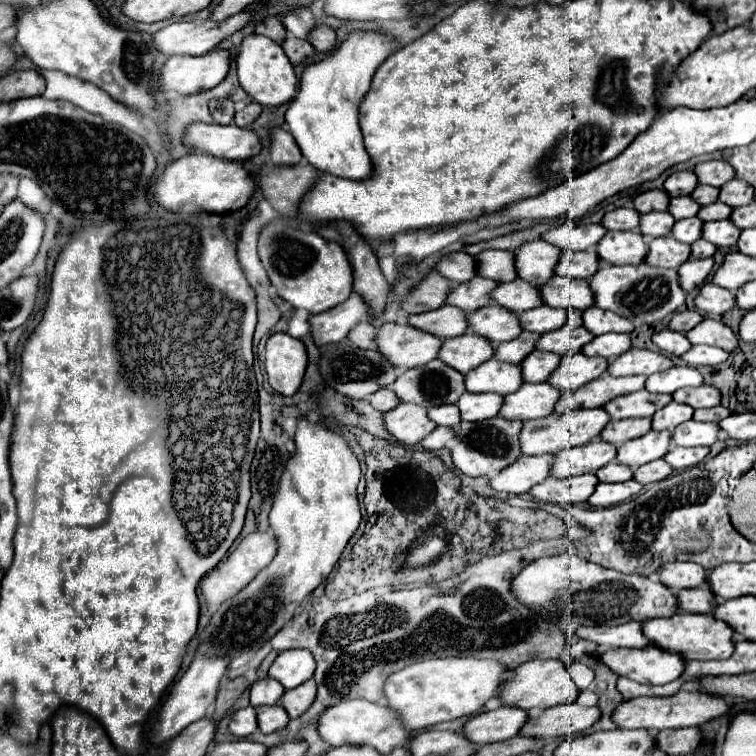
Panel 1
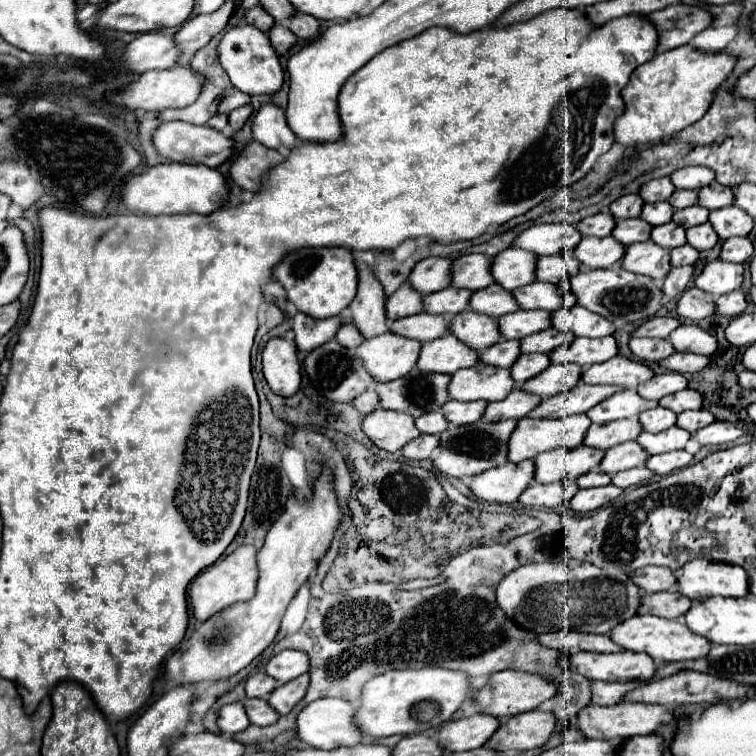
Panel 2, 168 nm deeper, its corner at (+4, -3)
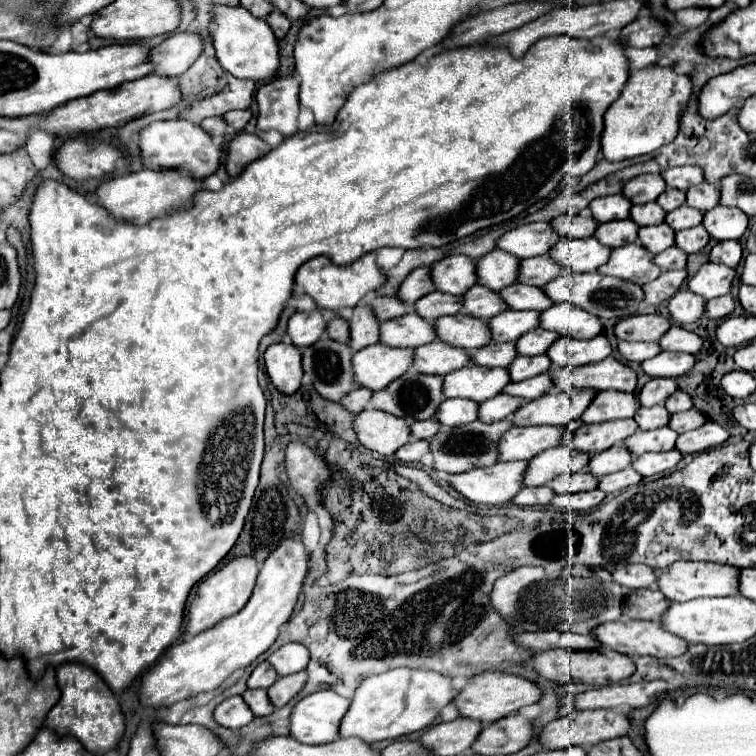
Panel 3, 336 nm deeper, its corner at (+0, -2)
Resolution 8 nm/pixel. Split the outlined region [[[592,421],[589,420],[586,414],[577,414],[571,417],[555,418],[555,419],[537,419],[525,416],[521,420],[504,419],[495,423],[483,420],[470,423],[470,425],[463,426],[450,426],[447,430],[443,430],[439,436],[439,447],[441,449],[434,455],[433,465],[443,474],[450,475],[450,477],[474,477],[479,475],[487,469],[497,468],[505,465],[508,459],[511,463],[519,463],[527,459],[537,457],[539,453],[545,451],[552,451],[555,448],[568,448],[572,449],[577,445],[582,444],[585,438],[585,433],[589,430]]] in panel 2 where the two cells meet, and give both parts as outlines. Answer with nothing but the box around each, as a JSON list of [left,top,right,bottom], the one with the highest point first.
[[507,414,592,463],[433,419,518,477]]

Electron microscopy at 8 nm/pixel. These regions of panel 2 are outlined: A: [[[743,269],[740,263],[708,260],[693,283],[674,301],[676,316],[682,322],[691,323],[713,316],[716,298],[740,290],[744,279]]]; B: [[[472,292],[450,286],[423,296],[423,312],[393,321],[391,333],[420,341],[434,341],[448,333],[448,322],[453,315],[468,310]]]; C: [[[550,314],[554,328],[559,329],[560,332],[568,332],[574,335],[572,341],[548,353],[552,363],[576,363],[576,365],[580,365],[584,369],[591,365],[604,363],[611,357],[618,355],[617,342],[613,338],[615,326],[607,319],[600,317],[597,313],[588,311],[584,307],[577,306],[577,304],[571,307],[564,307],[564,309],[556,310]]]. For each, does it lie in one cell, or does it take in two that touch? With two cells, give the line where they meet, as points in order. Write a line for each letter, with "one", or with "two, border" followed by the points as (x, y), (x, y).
A: two, border (691, 284), (703, 290), (715, 298)
B: two, border (423, 312), (448, 315), (450, 317)
C: two, border (612, 336), (593, 337), (574, 338)

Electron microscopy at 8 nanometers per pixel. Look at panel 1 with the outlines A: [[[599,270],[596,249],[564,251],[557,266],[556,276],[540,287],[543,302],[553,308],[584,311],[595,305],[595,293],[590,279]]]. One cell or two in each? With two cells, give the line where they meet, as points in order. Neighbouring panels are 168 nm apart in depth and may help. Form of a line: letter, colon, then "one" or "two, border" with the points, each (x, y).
A: two, border (556, 275), (569, 275), (574, 278), (586, 278), (588, 280)

